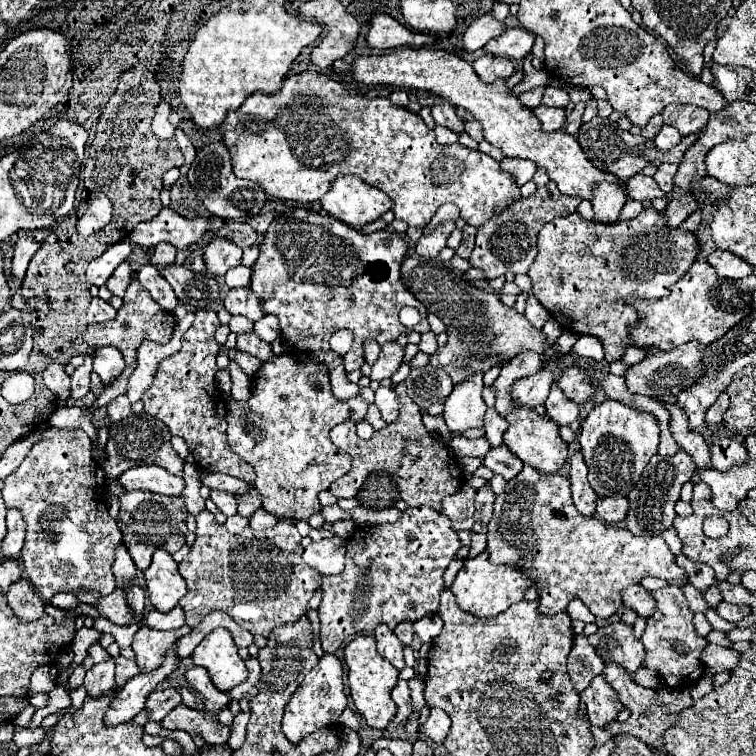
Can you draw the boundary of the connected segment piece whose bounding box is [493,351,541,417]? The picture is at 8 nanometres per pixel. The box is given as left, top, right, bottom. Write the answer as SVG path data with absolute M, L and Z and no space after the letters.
M525 351L525 353L519 353L517 357L511 359L509 365L503 367L503 371L499 373L497 381L493 383L495 389L497 389L497 403L495 403L495 409L499 411L499 415L507 415L511 411L511 393L509 393L509 387L515 379L521 379L521 377L527 377L527 375L533 375L541 369L541 355L535 353L535 351Z

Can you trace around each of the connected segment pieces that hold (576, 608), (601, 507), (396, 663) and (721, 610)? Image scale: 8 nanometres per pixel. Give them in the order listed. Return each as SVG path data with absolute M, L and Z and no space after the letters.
M573 597L573 599L569 601L567 611L569 611L571 619L579 619L579 621L583 621L583 623L593 623L593 621L595 621L595 615L593 615L593 613L583 605L583 601L577 599L577 597Z
M599 497L595 515L597 519L603 519L605 523L617 525L627 515L627 499L625 497Z
M379 625L373 635L377 639L377 651L379 651L379 655L385 657L397 671L401 671L405 667L405 661L403 661L403 645L395 637L395 633L387 625Z
M721 601L721 603L717 605L717 613L719 613L725 621L729 621L729 623L737 623L737 621L743 619L749 611L751 611L749 605L731 605L731 603L725 603L725 601Z

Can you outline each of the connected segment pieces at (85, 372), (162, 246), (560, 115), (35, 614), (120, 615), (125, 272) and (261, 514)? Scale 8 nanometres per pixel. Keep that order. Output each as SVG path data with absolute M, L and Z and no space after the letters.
M91 355L85 357L85 363L75 369L71 375L71 397L81 399L89 393L89 375L91 375Z
M159 243L159 247L155 249L155 251L151 251L151 263L159 269L159 267L167 267L167 265L171 265L171 263L175 263L175 249L171 247L171 245L167 245L167 243Z
M539 105L533 109L535 117L541 123L541 131L545 133L553 133L559 131L563 121L565 121L565 109L563 107L547 107L547 105Z
M19 579L5 593L7 603L15 611L15 617L19 621L25 621L25 623L35 621L45 613L45 603L39 593L34 590L35 588L31 587L31 583L27 583L27 579Z
M115 589L111 595L105 595L99 599L99 605L95 605L99 611L99 617L109 619L115 625L131 625L133 617L131 609L127 607L125 591Z
M123 261L115 271L113 275L107 279L107 289L113 293L113 295L119 295L123 297L125 295L125 289L127 285L133 281L133 271L131 271L131 265L127 261Z
M265 509L255 511L255 515L249 519L249 525L251 525L251 529L255 529L255 531L269 529L269 527L273 527L273 525L277 525L277 523L279 523L279 517L273 515L273 513L269 513L269 511L265 511Z

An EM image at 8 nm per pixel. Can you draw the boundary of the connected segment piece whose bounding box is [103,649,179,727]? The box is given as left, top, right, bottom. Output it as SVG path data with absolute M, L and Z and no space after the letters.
M171 649L167 653L167 659L163 661L163 665L159 665L155 671L139 673L133 679L129 679L125 683L125 687L121 687L115 693L111 705L109 705L109 709L105 713L105 719L103 719L105 725L115 727L119 723L131 721L143 709L143 703L145 703L147 695L151 691L155 691L155 687L171 675L171 671L177 667L177 663L179 661L175 659L175 653Z

